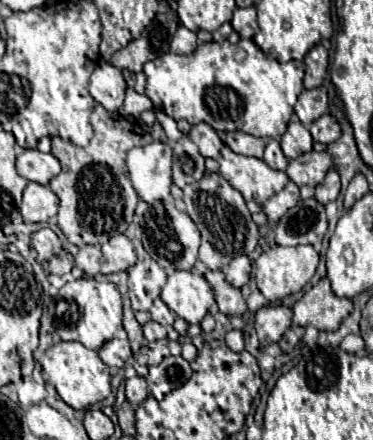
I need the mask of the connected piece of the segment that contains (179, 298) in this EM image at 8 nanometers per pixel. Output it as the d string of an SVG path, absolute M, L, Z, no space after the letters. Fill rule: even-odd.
M176 270L168 276L160 298L188 324L200 324L214 304L214 294L206 278L186 270Z

